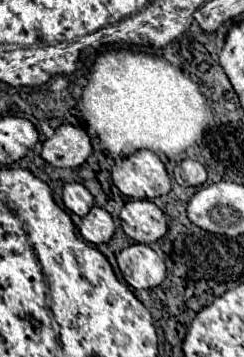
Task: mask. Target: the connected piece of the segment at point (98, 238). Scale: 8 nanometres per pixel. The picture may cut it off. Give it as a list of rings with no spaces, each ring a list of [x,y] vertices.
[[[95,206],[95,208],[91,208],[89,214],[81,220],[79,232],[81,232],[81,236],[83,236],[87,242],[99,246],[99,244],[105,244],[105,242],[111,240],[113,232],[115,232],[115,222],[113,222],[113,218],[111,218],[111,214],[109,214],[107,210]]]

